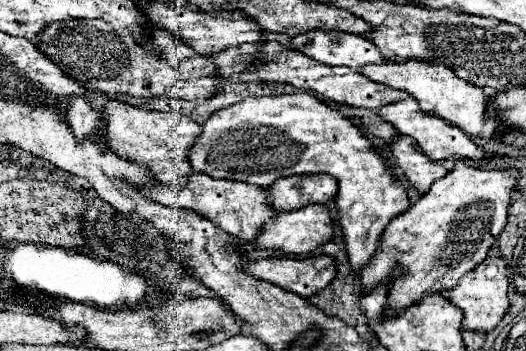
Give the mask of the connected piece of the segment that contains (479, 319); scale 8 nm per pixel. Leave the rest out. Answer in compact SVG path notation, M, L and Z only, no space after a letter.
M492 255L490 259L486 257L476 269L466 273L454 289L444 291L444 297L452 305L456 305L464 311L464 321L462 321L464 329L474 329L476 333L488 333L498 325L498 321L510 309L508 289L510 289L510 277L508 277L506 259L500 255Z

